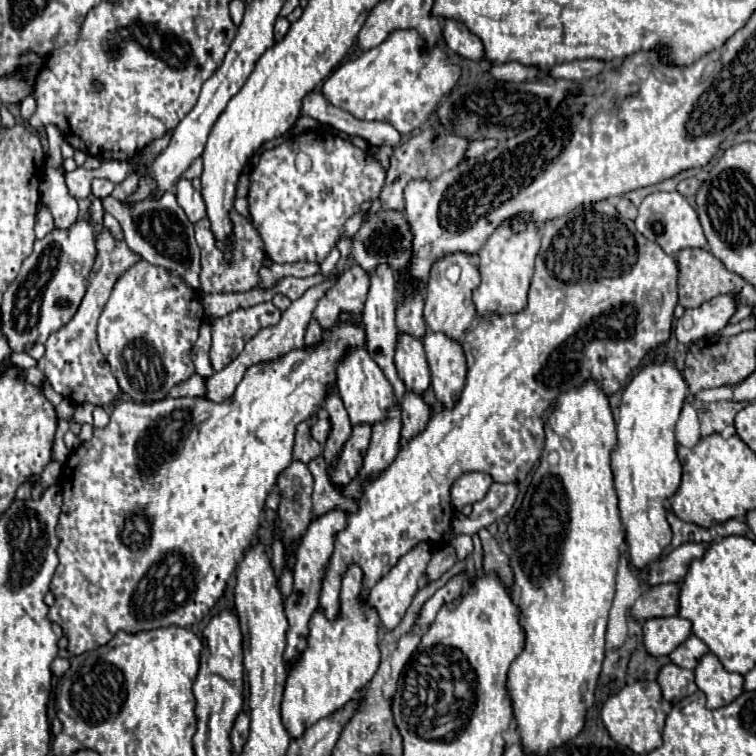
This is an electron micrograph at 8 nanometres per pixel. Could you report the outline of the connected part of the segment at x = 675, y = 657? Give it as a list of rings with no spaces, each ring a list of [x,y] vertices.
[[[690,635],[680,647],[676,647],[672,653],[670,653],[670,661],[678,667],[684,667],[684,669],[694,669],[700,661],[702,655],[708,653],[708,647],[694,635]]]

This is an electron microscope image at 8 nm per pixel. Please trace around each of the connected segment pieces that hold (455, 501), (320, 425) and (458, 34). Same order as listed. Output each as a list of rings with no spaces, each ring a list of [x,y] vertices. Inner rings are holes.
[[[466,473],[452,487],[452,505],[462,509],[464,505],[472,505],[486,497],[486,491],[492,485],[492,477],[488,473]]]
[[[320,417],[314,425],[312,425],[312,437],[318,439],[318,443],[326,443],[326,437],[330,433],[330,421],[326,417]]]
[[[444,19],[442,37],[446,41],[446,47],[464,59],[480,59],[484,55],[482,41],[474,33],[470,33],[466,25],[454,19]]]

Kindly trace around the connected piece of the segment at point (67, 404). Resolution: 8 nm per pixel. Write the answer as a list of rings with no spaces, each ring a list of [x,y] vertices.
[[[64,399],[55,409],[59,419],[68,421],[71,420],[75,411],[73,403],[68,399]]]

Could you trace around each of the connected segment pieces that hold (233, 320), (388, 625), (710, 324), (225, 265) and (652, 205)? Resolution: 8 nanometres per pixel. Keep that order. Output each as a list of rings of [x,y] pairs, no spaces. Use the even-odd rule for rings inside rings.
[[[260,303],[248,309],[236,309],[220,319],[212,321],[212,349],[210,361],[214,371],[224,369],[230,361],[234,361],[242,347],[268,325],[278,323],[282,311],[272,303]]]
[[[424,543],[418,545],[416,549],[412,549],[410,553],[406,553],[406,555],[398,561],[398,565],[396,565],[394,569],[390,569],[390,573],[388,573],[386,577],[382,577],[380,583],[370,591],[368,607],[372,607],[372,609],[378,611],[378,615],[380,615],[380,625],[382,625],[386,631],[392,631],[392,629],[402,621],[402,617],[404,617],[404,613],[406,613],[412,597],[414,597],[416,591],[418,591],[418,581],[424,577],[424,569],[426,569],[430,557],[432,557],[430,545],[424,545]]]
[[[718,295],[694,309],[686,309],[684,315],[676,321],[676,339],[684,345],[690,345],[702,337],[712,337],[730,323],[736,311],[736,295]]]
[[[236,209],[230,211],[230,221],[232,221],[232,233],[226,239],[228,249],[232,251],[230,261],[226,261],[224,251],[218,247],[216,237],[210,231],[210,219],[204,217],[194,225],[196,243],[202,251],[200,253],[200,263],[202,263],[200,289],[202,293],[242,293],[242,291],[260,287],[260,269],[266,265],[266,251],[264,251],[262,237],[254,229],[254,225],[244,215],[240,215]]]
[[[652,193],[648,195],[642,205],[638,207],[636,217],[636,229],[648,237],[650,241],[656,241],[668,255],[674,255],[682,249],[702,249],[706,247],[706,237],[702,231],[702,225],[698,221],[698,213],[692,209],[692,205],[678,193]]]

